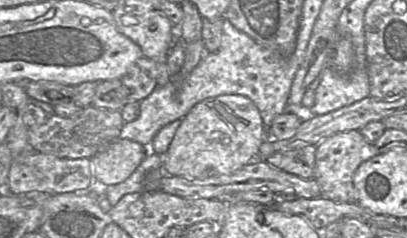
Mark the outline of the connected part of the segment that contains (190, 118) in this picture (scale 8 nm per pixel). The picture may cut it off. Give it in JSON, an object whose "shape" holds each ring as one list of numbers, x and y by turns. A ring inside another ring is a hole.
{"shape":[[226,94,197,103,181,120,169,148,163,156,162,170,186,179,207,179,228,175,257,159,266,140,267,129,251,99]]}

